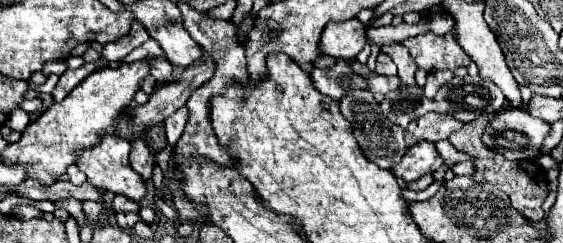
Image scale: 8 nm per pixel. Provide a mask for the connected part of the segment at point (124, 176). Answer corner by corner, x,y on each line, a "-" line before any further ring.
103,133
103,141
99,141
95,149
79,153
79,159
75,161
75,165
87,175
87,181
93,187
105,187
115,195
125,195
129,199
139,201
147,191
143,179
129,165
129,141
115,137
115,133

